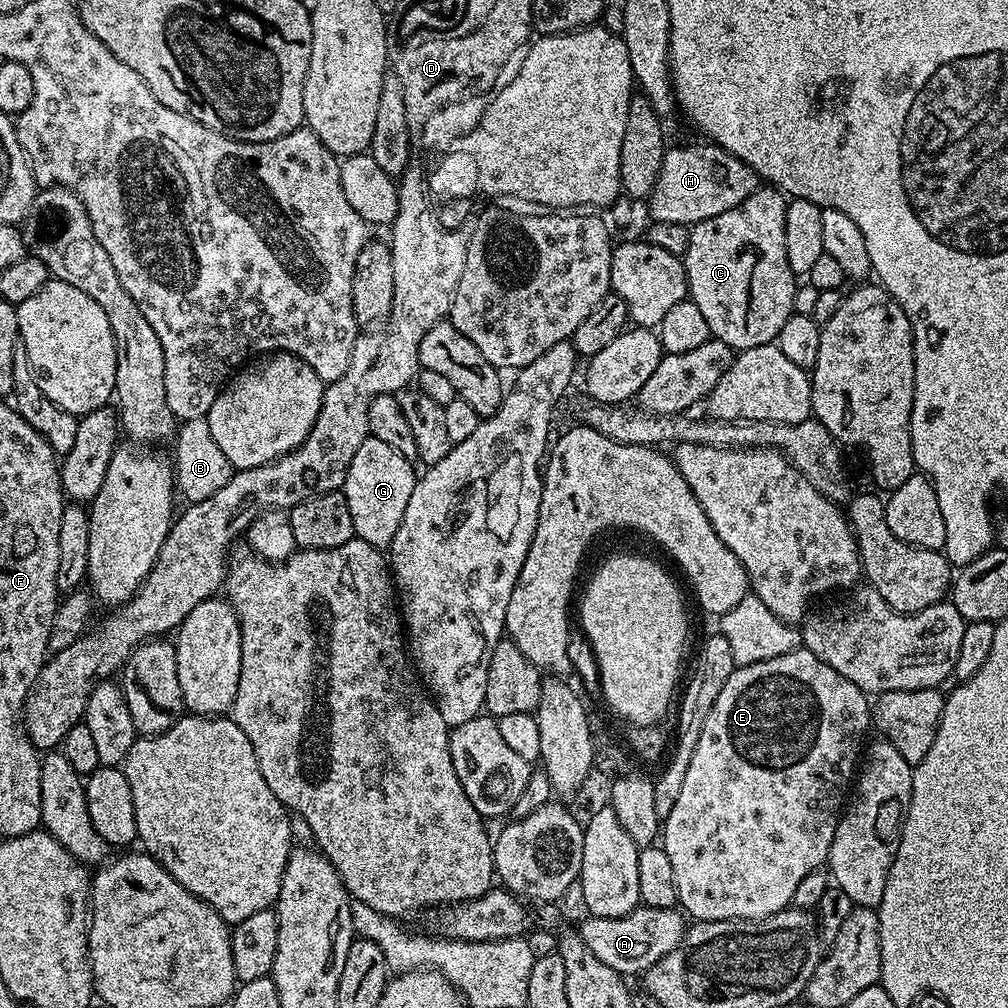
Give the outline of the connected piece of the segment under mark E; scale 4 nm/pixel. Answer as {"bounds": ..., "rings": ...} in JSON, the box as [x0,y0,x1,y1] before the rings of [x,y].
{"bounds":[662,646,873,921],"rings":[[[803,646],[794,649],[790,654],[778,654],[778,658],[741,664],[734,669],[730,678],[726,678],[726,686],[722,686],[722,694],[718,694],[710,714],[706,714],[706,726],[702,726],[702,734],[698,734],[698,746],[694,746],[694,758],[690,758],[690,767],[687,768],[686,778],[682,781],[682,790],[670,814],[662,821],[662,847],[666,858],[670,858],[670,870],[674,870],[676,899],[679,907],[689,917],[693,916],[693,921],[745,918],[763,920],[766,916],[773,916],[775,912],[780,912],[792,904],[794,890],[798,882],[806,878],[806,874],[823,869],[827,865],[830,846],[834,842],[834,830],[840,821],[842,809],[846,804],[846,793],[853,783],[858,761],[866,744],[864,731],[870,728],[873,720],[870,700],[865,692]]]}

